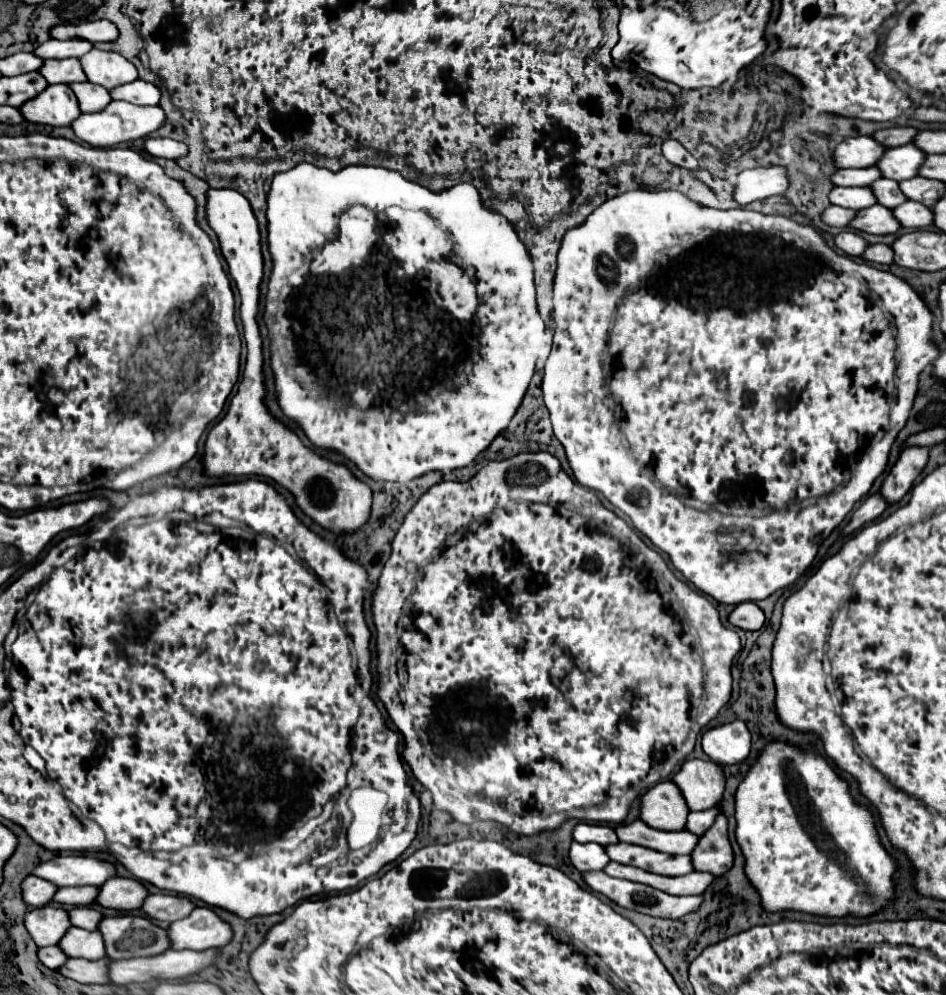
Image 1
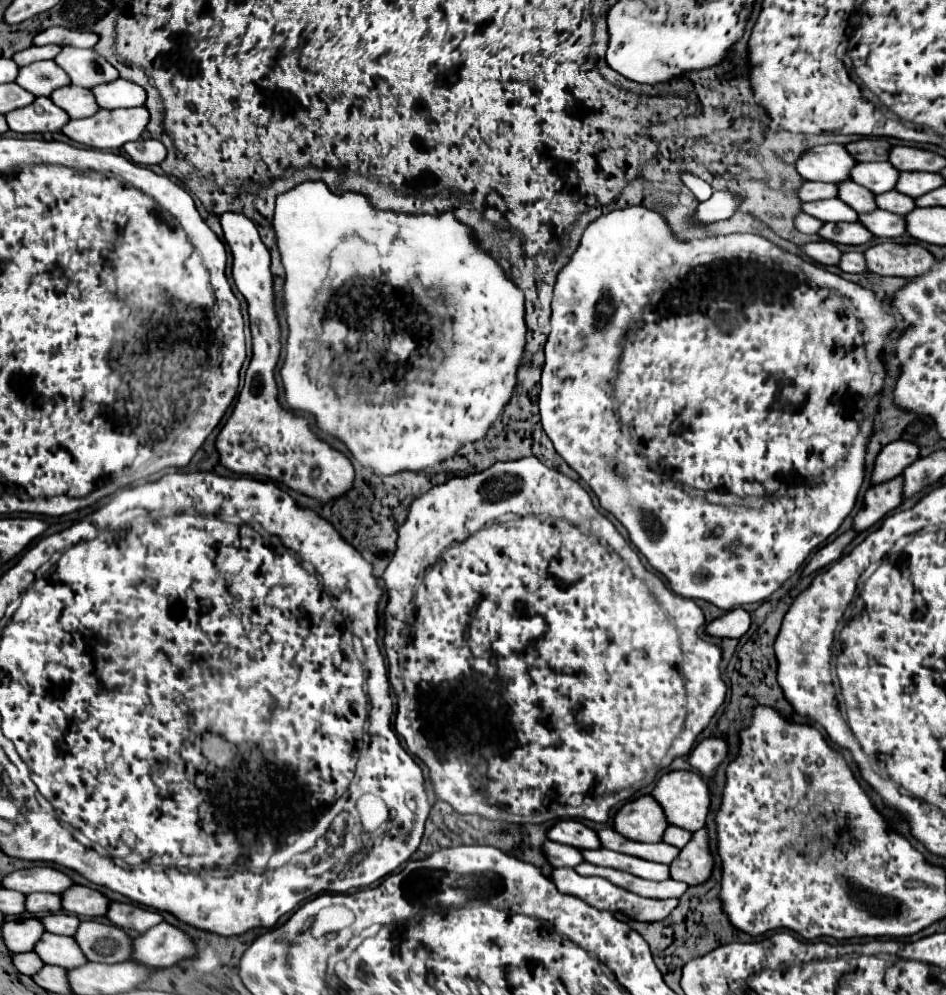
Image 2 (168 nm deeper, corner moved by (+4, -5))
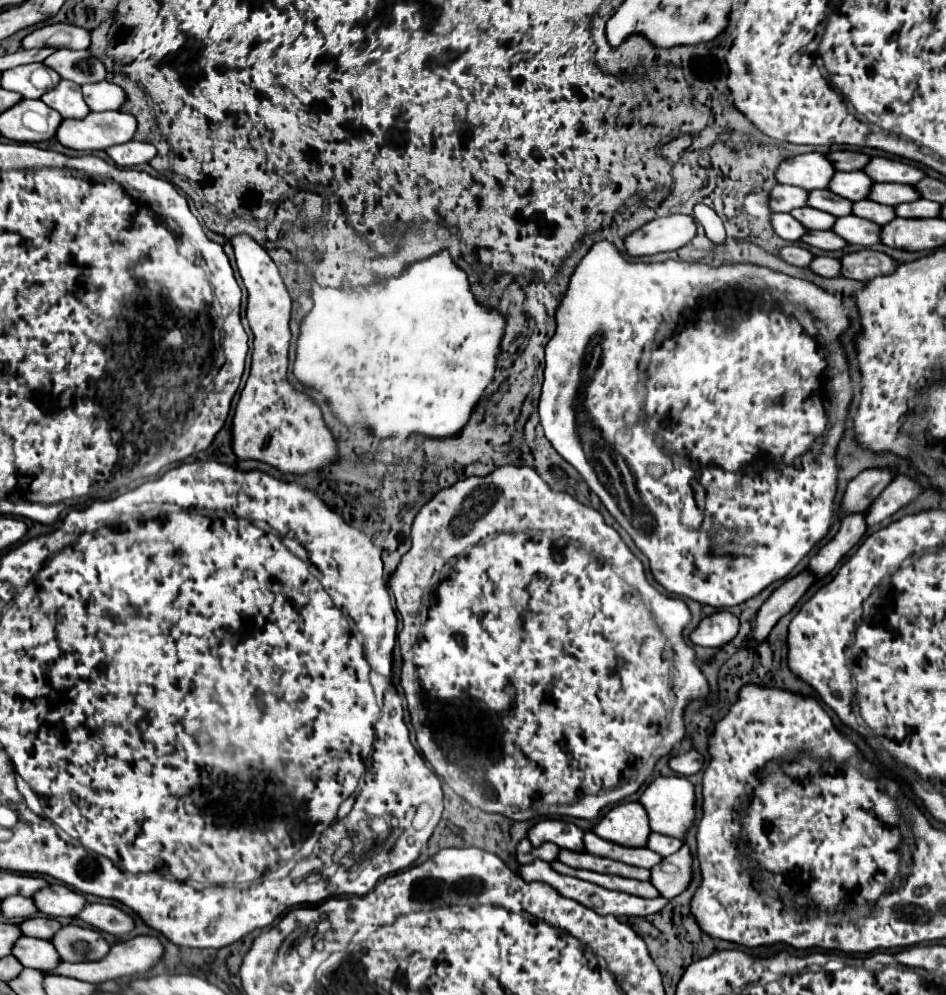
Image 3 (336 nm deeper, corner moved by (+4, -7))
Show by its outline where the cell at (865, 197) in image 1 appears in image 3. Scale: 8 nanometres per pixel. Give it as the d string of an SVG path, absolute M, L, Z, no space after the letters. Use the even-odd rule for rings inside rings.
M801 207L801 209L793 209L791 215L801 221L809 231L817 231L817 229L831 229L837 221L835 215L825 213L821 209L813 209L813 207Z

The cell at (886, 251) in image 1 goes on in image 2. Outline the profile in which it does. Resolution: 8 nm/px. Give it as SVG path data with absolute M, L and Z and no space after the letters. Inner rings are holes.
M843 253L841 263L837 263L837 265L845 273L865 273L867 271L863 253Z

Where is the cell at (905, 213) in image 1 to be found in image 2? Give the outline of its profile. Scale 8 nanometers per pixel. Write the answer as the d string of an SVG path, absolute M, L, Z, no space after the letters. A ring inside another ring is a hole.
M869 211L869 213L861 213L857 219L861 225L865 225L865 229L881 239L893 239L905 233L905 219L901 215L893 215L889 211Z

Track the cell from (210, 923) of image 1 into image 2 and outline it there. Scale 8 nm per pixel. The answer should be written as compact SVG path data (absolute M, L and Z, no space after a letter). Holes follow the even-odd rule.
M159 923L157 927L151 927L149 931L133 939L133 951L129 959L133 963L163 969L191 955L195 955L193 941L177 927Z

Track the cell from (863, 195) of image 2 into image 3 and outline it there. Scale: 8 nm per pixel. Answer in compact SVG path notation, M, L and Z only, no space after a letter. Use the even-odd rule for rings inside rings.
M817 189L809 193L809 205L815 209L825 209L827 213L833 213L835 217L851 215L853 213L853 201L829 191L829 189Z

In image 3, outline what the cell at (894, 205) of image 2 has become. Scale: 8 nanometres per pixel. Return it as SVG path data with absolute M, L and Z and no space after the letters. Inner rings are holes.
M861 199L853 205L853 215L857 217L865 217L869 221L875 221L879 225L887 225L889 221L893 221L897 215L895 215L895 207L891 205L883 205L883 203L877 203L877 201L871 201L871 199Z

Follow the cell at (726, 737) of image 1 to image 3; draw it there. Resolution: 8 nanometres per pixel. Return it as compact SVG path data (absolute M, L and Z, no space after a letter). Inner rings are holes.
M691 749L687 753L671 757L669 767L679 775L695 775L703 767L703 755L695 749Z

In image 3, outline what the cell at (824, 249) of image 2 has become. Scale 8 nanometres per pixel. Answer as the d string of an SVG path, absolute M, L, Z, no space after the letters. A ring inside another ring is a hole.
M787 245L779 251L779 255L781 255L783 261L787 261L791 265L797 265L797 267L809 267L811 261L815 259L815 255L809 249L799 247L799 245Z

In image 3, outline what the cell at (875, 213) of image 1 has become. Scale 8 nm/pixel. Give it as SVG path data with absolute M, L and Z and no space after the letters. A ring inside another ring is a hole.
M807 231L805 237L801 237L803 243L811 245L811 247L819 247L825 251L833 251L833 249L843 249L847 245L847 241L843 237L839 237L835 231Z

